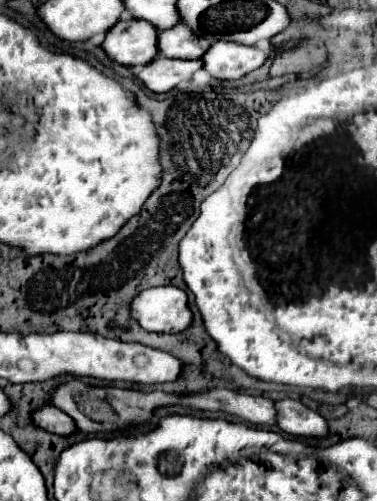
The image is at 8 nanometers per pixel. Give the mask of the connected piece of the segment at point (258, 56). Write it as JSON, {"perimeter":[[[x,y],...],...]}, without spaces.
{"perimeter":[[[212,42],[210,50],[202,56],[204,70],[216,78],[238,80],[252,70],[260,68],[268,58],[276,56],[276,46],[256,44],[244,46],[238,42]]]}

